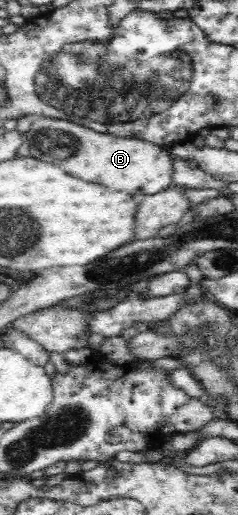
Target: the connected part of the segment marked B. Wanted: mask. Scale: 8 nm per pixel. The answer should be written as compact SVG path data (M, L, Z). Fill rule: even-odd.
M39 117L31 129L24 134L29 144L30 156L43 162L55 162L55 166L83 178L85 182L99 182L109 190L127 190L129 194L157 194L173 182L173 158L169 150L155 143L134 137L117 137L111 134L99 134L86 127L67 120ZM69 150L69 156L57 158L59 152Z

